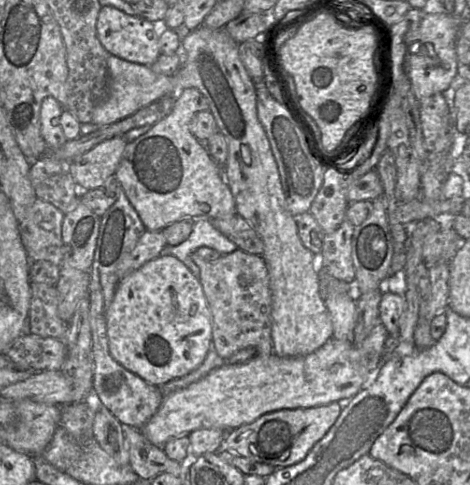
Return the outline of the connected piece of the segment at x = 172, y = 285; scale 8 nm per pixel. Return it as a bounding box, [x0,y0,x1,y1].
[107,254,212,386]

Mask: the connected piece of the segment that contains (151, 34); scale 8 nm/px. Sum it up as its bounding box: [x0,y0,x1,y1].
[96,6,165,66]

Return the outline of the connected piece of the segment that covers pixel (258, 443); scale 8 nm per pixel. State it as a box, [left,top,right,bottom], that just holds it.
[222,401,349,468]

